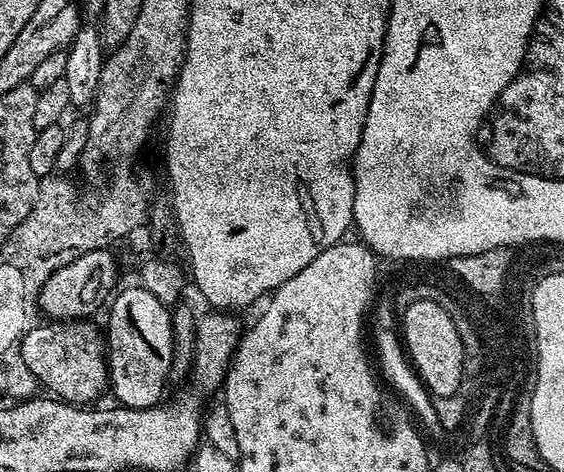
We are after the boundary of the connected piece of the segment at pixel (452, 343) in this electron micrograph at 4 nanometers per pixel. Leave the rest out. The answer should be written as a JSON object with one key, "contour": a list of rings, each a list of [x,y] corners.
{"contour":[[[416,303],[412,311],[403,314],[402,342],[412,367],[430,396],[450,397],[459,389],[463,381],[463,346],[452,332],[448,315],[444,315],[440,307],[432,307],[432,303]]]}

